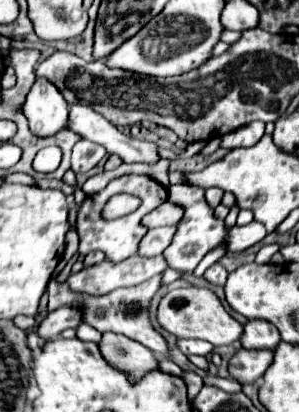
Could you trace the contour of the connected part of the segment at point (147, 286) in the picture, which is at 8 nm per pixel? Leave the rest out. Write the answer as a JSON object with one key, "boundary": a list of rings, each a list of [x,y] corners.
{"boundary":[[[162,273],[155,275],[146,281],[146,283],[138,284],[134,287],[119,288],[108,295],[88,295],[88,293],[78,293],[78,291],[72,291],[68,287],[68,281],[58,281],[58,275],[52,277],[50,281],[50,289],[48,289],[48,311],[54,311],[58,307],[76,307],[76,309],[82,309],[82,321],[92,325],[94,329],[98,329],[100,333],[106,333],[106,331],[114,331],[114,333],[122,333],[138,343],[142,343],[144,347],[152,349],[152,351],[158,351],[158,353],[164,353],[166,351],[166,341],[162,339],[160,333],[156,333],[156,329],[152,327],[152,323],[148,321],[144,309],[146,309],[146,303],[148,299],[158,291],[161,286]]]}

